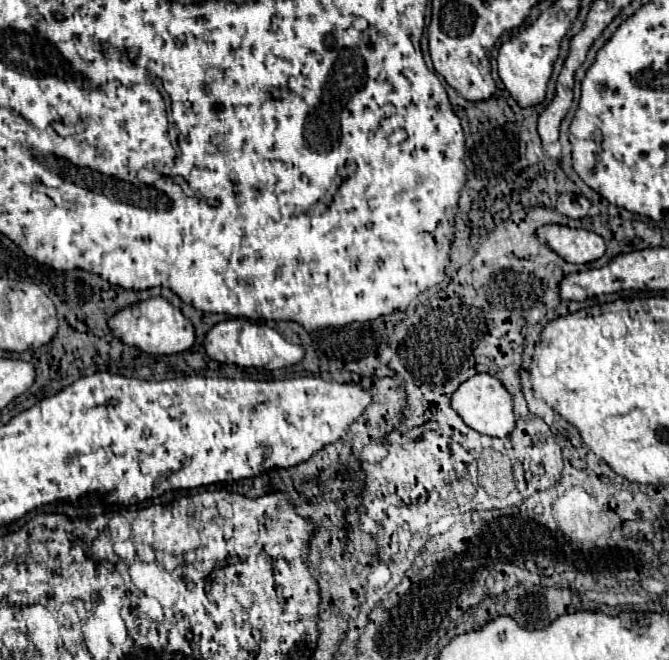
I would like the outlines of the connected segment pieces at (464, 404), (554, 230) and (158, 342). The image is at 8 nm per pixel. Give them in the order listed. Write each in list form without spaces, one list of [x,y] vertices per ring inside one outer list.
[[[477,373],[475,377],[469,377],[455,389],[451,395],[451,409],[459,413],[459,417],[475,431],[491,437],[505,437],[513,431],[515,419],[513,419],[513,401],[511,395],[505,391],[505,387],[487,373]]]
[[[543,225],[535,231],[535,235],[569,263],[591,263],[605,253],[605,241],[585,229],[571,229],[567,225]]]
[[[163,297],[127,305],[119,313],[109,317],[107,325],[111,325],[111,333],[115,333],[115,337],[119,337],[119,341],[123,341],[125,345],[131,345],[143,353],[151,353],[151,355],[181,353],[181,351],[187,351],[195,343],[193,325],[181,315],[179,309],[175,309]]]

